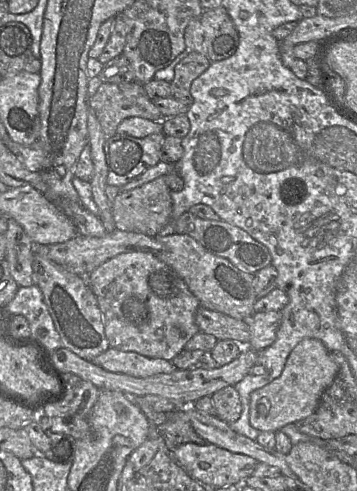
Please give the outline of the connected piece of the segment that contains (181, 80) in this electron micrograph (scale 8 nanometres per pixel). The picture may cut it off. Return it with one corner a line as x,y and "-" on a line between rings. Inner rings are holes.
191,51
175,67
175,75
170,82
172,96
182,103
191,106
193,97
190,92
192,82
210,66
206,55

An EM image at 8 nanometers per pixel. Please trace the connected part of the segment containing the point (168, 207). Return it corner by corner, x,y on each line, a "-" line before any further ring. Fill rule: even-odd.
163,175
142,186
121,192
112,202
112,216
117,230
155,237
169,222
172,213
171,189

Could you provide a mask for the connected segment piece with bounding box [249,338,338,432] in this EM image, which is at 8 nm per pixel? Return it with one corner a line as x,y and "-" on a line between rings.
314,338
303,339
291,351
282,374
250,395
250,425
261,431
276,432
314,413
324,391
332,384
338,366
324,344

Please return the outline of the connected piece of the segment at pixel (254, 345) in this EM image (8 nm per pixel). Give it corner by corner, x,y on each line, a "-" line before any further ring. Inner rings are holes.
281,311
254,313
249,321
250,339
246,347
261,351
272,345
276,340
281,320

